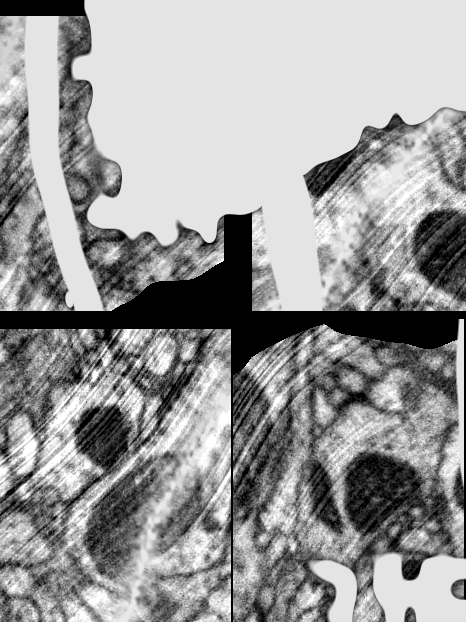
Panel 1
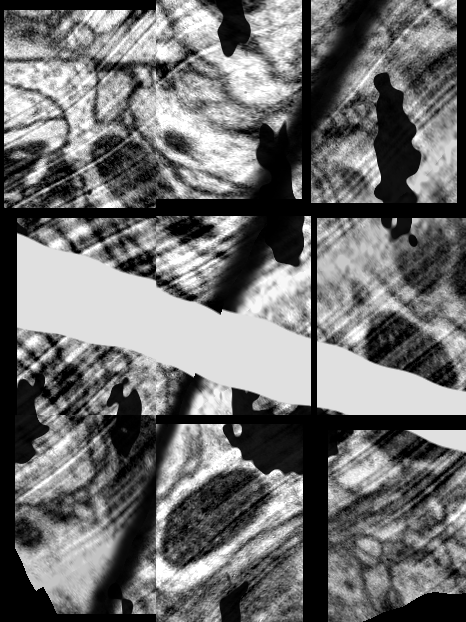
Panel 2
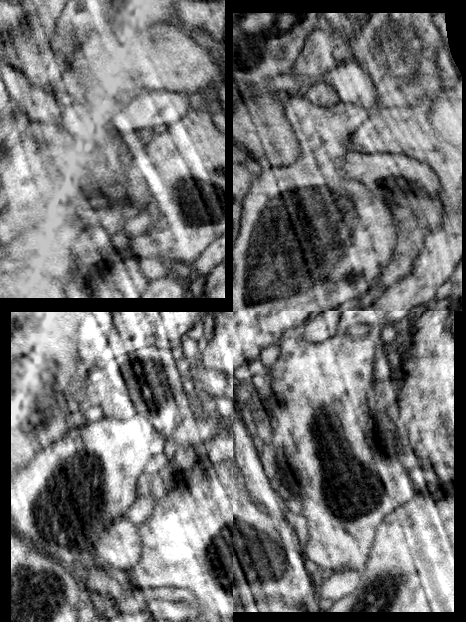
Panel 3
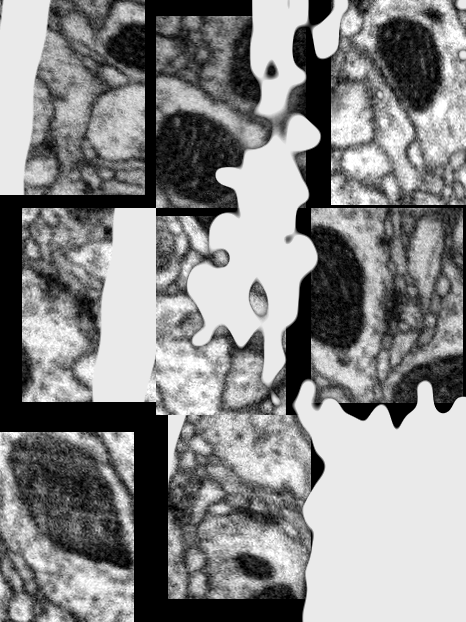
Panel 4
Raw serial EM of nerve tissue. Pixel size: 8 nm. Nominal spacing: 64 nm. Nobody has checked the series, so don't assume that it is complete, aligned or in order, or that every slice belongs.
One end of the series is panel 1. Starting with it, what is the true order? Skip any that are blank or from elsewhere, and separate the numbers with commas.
1, 3, 4, 2

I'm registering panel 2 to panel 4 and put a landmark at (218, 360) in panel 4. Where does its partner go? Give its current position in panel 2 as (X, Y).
(89, 74)

